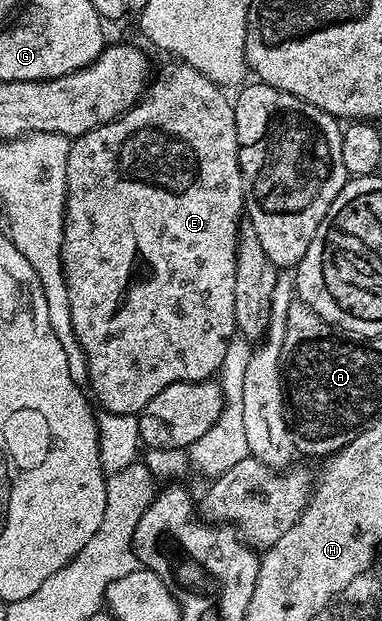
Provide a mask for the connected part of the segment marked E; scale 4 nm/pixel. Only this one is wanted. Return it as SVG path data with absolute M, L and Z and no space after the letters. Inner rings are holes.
M186 73L187 75L159 75L155 79L155 84L147 92L138 96L137 102L123 112L118 119L111 123L101 125L89 133L71 139L69 149L69 161L65 165L65 209L63 210L63 244L61 245L61 257L63 258L63 276L65 285L69 291L69 313L73 317L73 333L81 345L81 349L87 358L87 378L89 389L91 387L96 399L101 403L100 408L115 414L140 414L145 405L149 403L166 386L175 383L196 383L199 380L212 378L219 371L225 359L226 347L232 338L237 335L235 329L235 294L233 285L235 284L235 245L239 237L239 224L241 216L245 211L243 202L243 174L239 168L239 142L237 141L237 125L235 124L235 108L228 92L224 88L215 84L209 79L196 73ZM163 179L175 179L175 191L167 188L167 183Z

